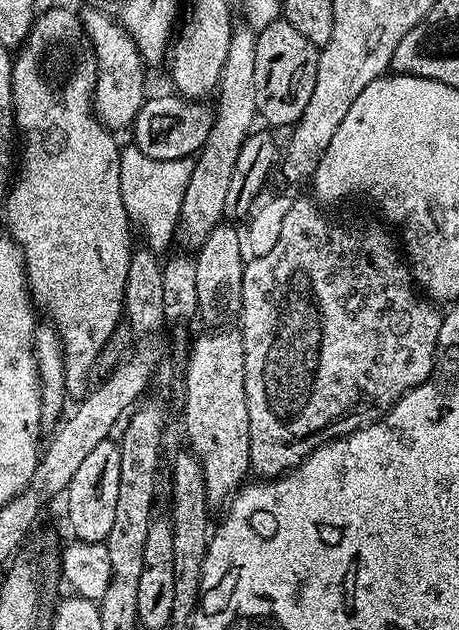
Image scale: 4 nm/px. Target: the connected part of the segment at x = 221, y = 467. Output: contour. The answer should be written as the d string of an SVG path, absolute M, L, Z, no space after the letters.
M215 329L207 333L211 335L201 336L196 343L194 340L185 359L187 381L183 385L183 423L191 438L190 450L198 457L205 473L205 493L211 505L234 496L252 474L243 337L238 330L227 330L231 329Z

